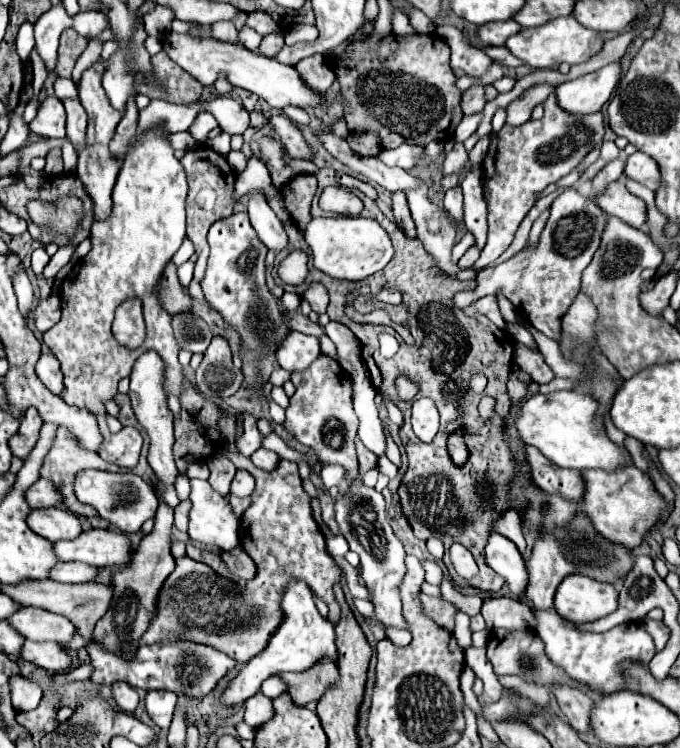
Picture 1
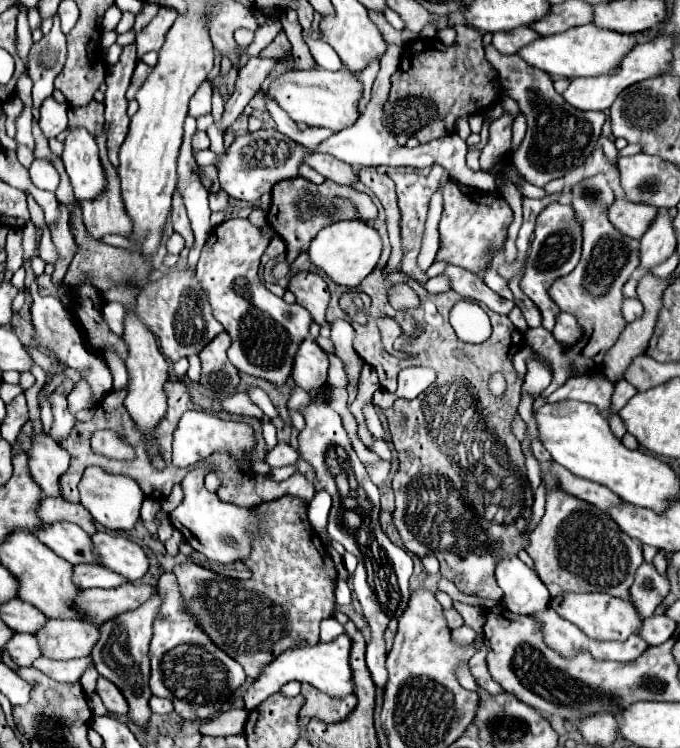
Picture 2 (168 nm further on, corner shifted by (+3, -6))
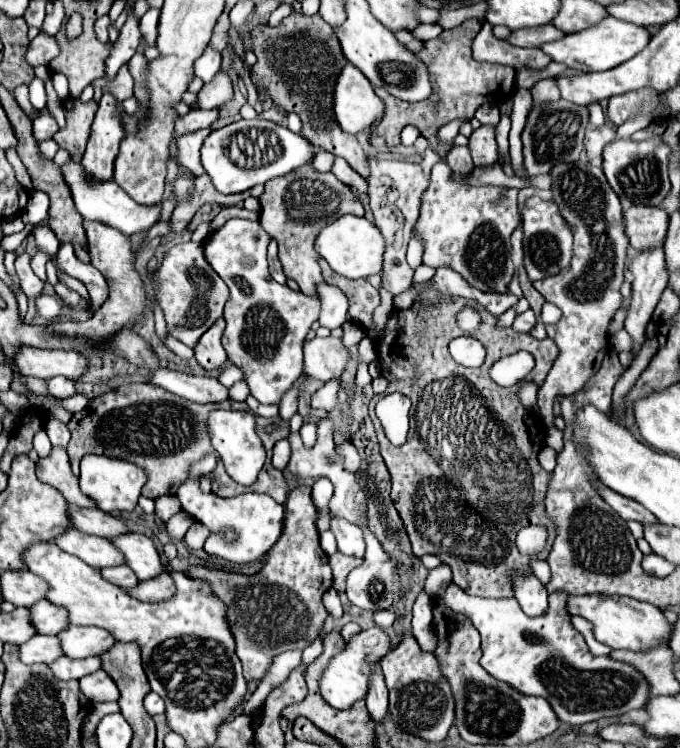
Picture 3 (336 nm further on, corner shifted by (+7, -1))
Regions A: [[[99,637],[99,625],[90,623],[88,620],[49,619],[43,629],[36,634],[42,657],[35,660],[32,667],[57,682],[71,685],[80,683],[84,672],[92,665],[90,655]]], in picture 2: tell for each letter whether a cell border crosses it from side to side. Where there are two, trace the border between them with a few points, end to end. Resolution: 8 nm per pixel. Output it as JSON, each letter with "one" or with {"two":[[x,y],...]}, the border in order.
{"A":{"two":[[42,656],[60,660],[83,656],[89,657]]}}

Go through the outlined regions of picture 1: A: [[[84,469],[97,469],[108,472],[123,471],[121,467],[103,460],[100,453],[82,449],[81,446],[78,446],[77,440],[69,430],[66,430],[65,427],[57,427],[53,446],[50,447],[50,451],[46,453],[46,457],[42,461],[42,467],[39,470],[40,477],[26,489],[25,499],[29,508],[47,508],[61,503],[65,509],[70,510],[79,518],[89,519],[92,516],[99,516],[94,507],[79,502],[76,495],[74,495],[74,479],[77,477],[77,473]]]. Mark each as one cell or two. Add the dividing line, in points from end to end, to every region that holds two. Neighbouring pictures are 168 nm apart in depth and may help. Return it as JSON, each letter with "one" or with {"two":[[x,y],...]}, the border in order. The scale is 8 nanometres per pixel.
{"A":{"two":[[40,477],[45,477],[56,488],[60,494],[61,502]]}}

